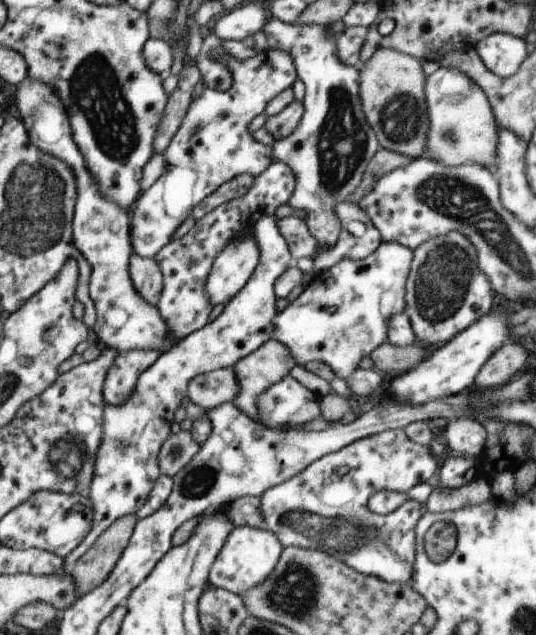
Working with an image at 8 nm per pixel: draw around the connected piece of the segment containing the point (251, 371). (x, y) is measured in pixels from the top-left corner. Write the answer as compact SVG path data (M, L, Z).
M270 340L263 343L234 366L239 394L232 403L246 417L257 421L256 398L286 377L294 364L280 342Z

